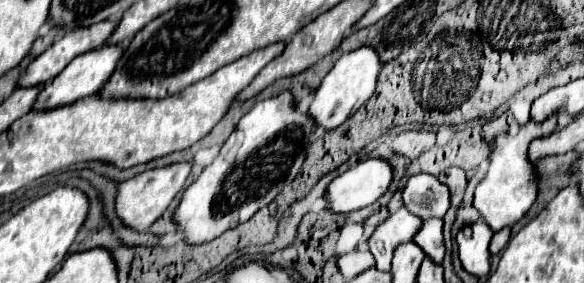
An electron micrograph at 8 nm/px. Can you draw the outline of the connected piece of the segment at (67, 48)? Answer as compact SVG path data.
M121 19L99 21L97 25L77 27L75 31L65 33L59 41L55 41L47 51L43 51L27 67L27 71L19 79L19 87L47 83L53 77L57 77L57 73L61 73L61 69L65 69L65 65L69 65L69 61L73 61L73 57L77 57L85 51L91 51L91 49L99 49L109 39L109 33L113 33L113 29L117 29L117 21L121 21Z

